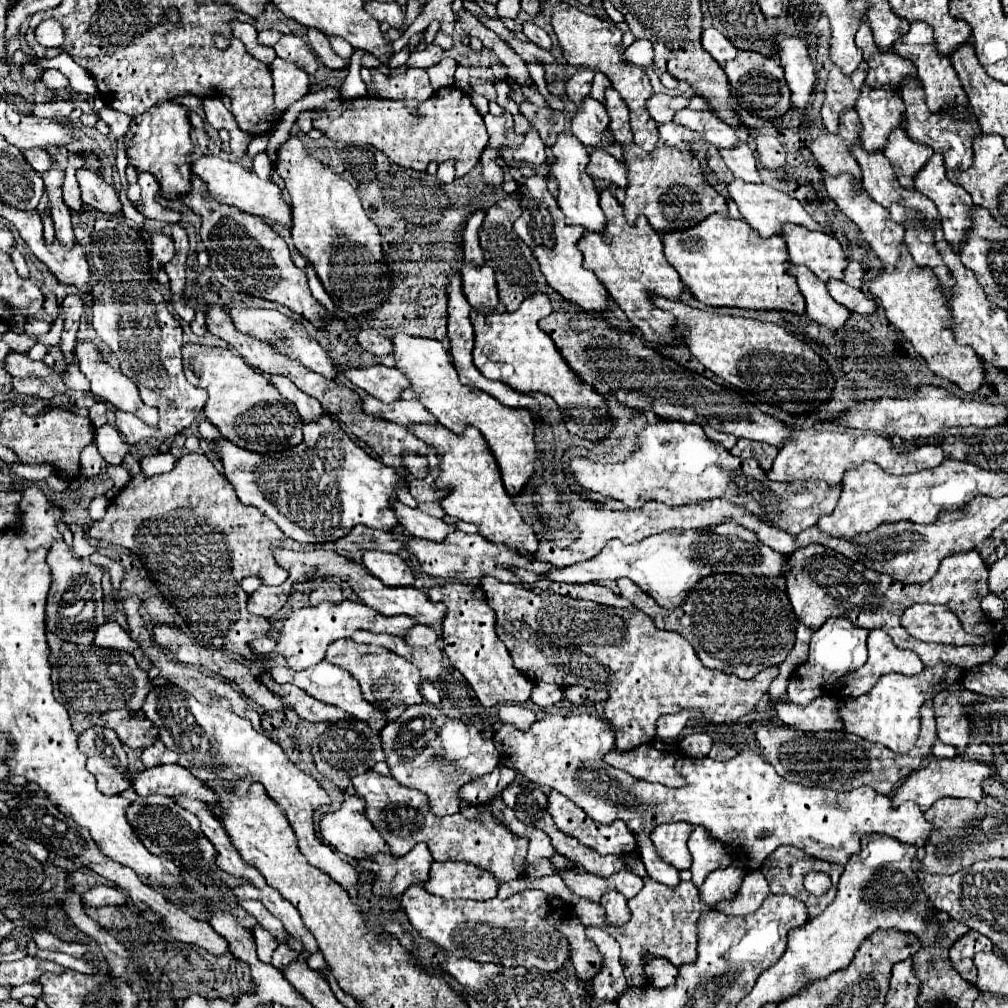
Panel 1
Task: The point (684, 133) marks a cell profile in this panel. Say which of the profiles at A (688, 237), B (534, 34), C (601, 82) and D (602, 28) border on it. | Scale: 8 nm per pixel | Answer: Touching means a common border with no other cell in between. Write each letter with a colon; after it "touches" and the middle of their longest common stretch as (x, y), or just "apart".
A: apart
B: apart
C: apart
D: touches (658, 132)

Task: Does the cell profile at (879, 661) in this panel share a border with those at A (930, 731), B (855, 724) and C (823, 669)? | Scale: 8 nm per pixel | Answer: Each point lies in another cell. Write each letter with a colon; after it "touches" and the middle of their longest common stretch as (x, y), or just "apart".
A: apart
B: touches (883, 675)
C: touches (867, 650)

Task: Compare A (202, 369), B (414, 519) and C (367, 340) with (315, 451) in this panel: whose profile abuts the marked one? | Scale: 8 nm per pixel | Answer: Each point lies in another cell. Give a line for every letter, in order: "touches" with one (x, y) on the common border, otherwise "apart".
A: touches (265, 453)
B: touches (394, 510)
C: apart

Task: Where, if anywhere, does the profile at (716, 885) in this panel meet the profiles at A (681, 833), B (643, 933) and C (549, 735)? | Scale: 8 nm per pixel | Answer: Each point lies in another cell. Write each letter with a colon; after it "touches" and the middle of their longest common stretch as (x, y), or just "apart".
A: apart
B: touches (700, 897)
C: touches (743, 864)

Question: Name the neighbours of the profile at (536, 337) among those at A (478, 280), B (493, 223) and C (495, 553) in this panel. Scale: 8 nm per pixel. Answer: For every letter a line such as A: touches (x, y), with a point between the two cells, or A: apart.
A: touches (482, 312)
B: touches (529, 296)
C: apart

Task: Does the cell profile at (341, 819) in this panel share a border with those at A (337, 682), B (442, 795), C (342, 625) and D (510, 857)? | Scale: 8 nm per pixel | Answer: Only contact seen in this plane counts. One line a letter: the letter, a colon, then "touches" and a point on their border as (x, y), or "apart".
A: apart
B: apart
C: apart
D: touches (371, 822)

